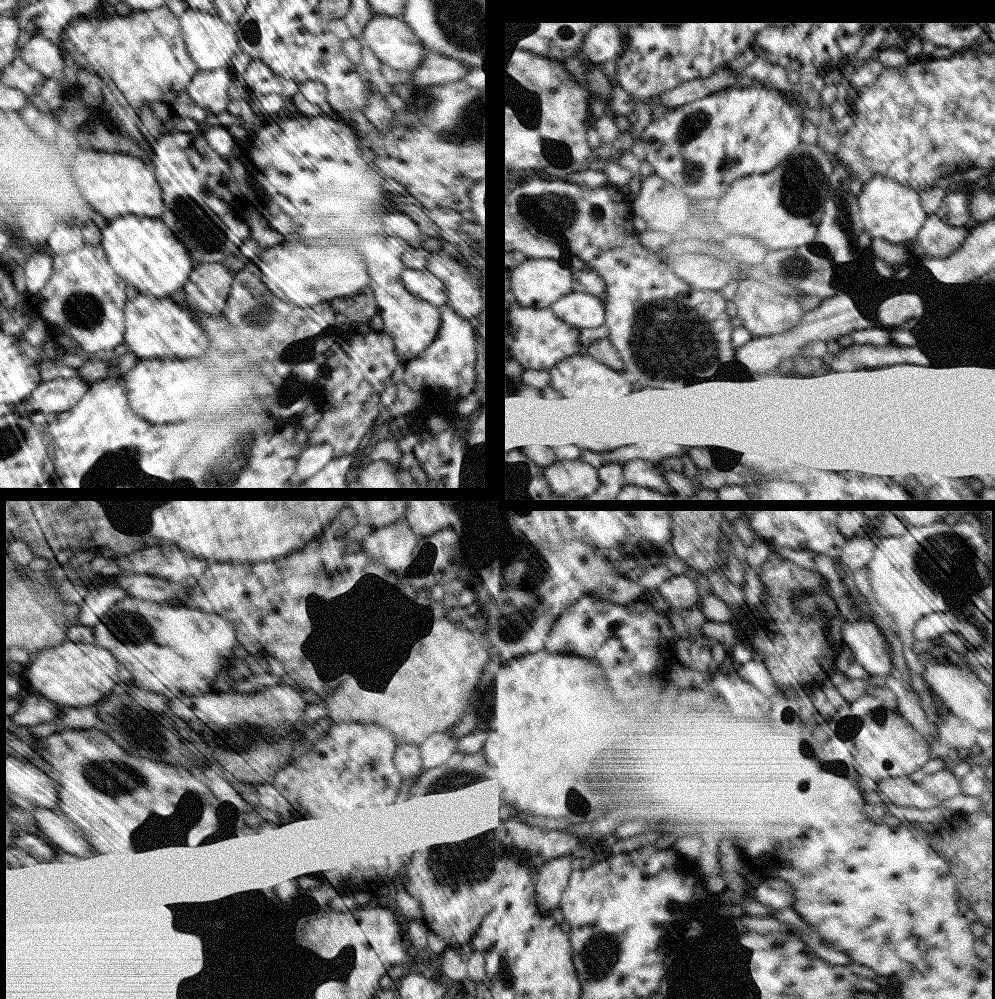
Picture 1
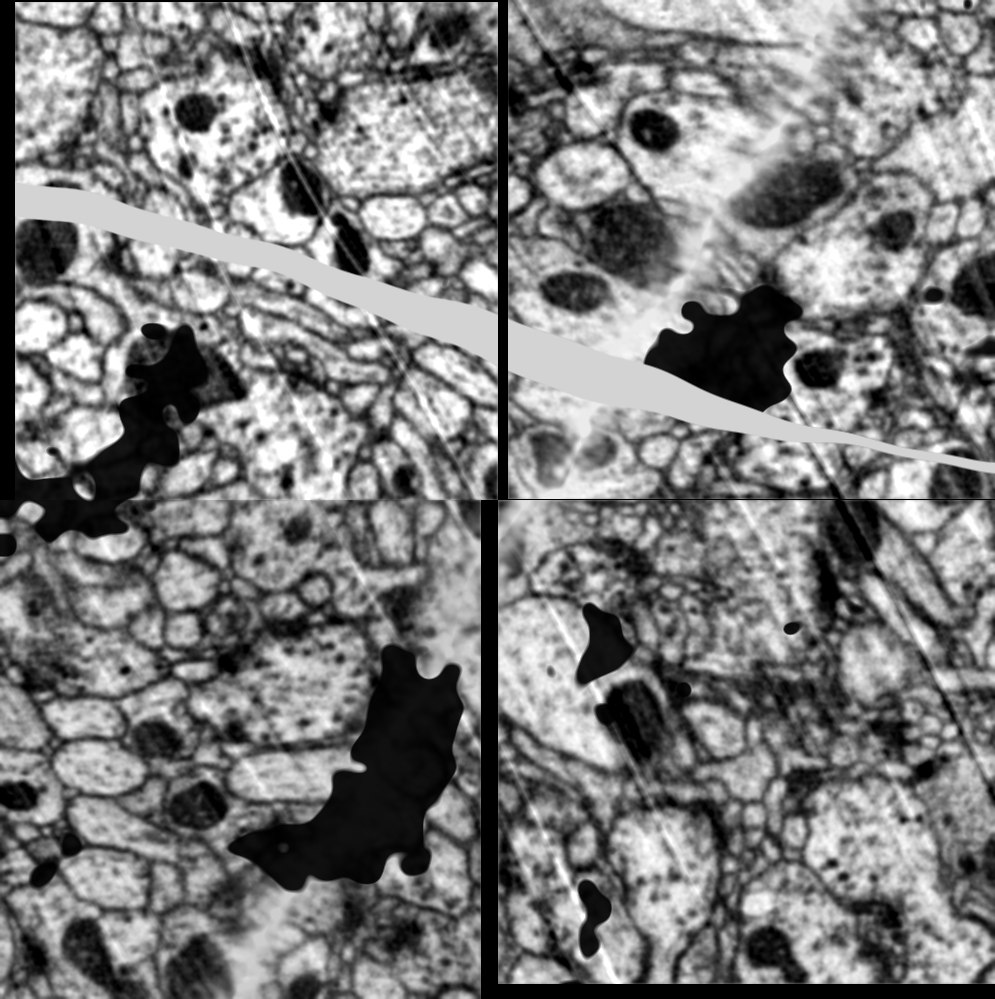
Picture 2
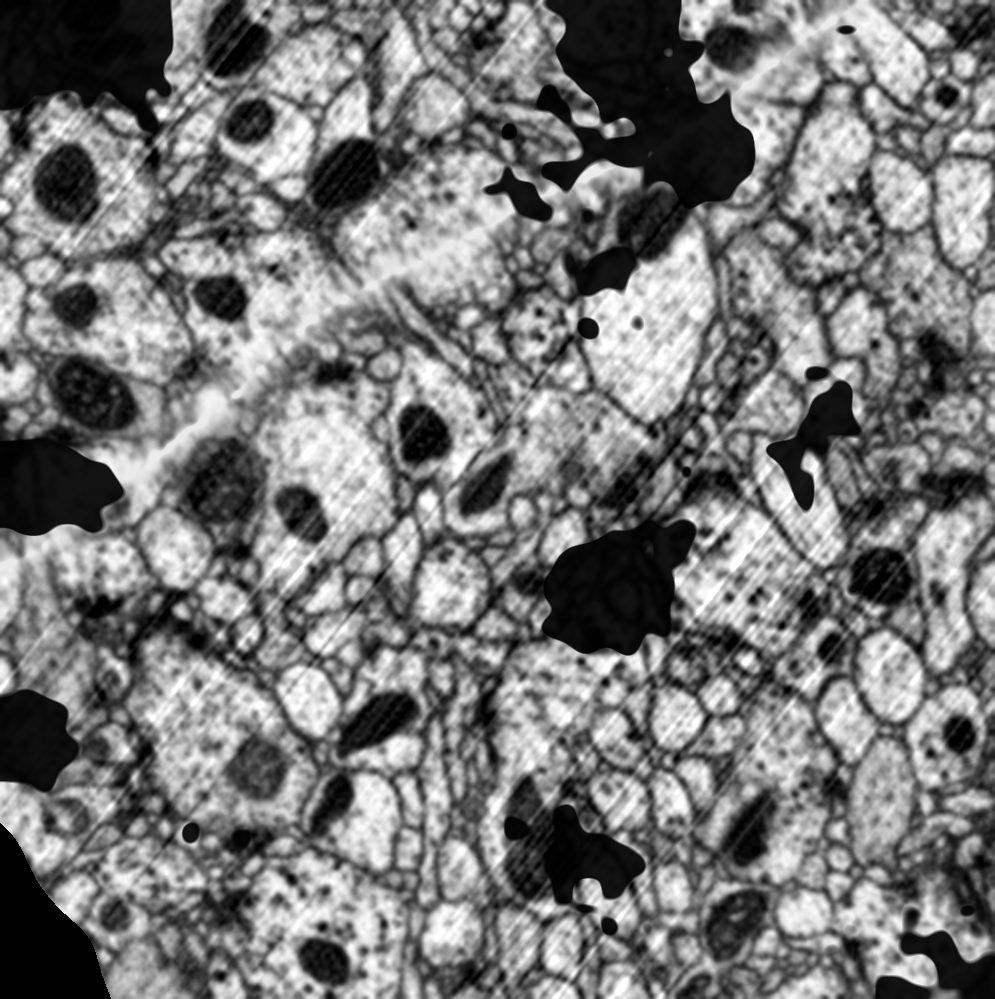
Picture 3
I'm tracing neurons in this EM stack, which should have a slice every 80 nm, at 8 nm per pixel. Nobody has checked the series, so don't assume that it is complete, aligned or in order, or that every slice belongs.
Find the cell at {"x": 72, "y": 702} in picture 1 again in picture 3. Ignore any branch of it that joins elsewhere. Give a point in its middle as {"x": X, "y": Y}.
{"x": 179, "y": 552}

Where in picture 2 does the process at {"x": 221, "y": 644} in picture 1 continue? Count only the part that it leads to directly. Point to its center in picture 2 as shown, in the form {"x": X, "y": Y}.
{"x": 686, "y": 148}

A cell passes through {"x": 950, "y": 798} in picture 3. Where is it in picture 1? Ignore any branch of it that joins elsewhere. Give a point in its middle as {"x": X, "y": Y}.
{"x": 36, "y": 221}

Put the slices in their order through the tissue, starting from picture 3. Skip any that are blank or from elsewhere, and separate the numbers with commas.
3, 2, 1

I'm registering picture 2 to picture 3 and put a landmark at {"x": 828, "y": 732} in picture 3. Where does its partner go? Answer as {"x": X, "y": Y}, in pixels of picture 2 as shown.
{"x": 89, "y": 703}

